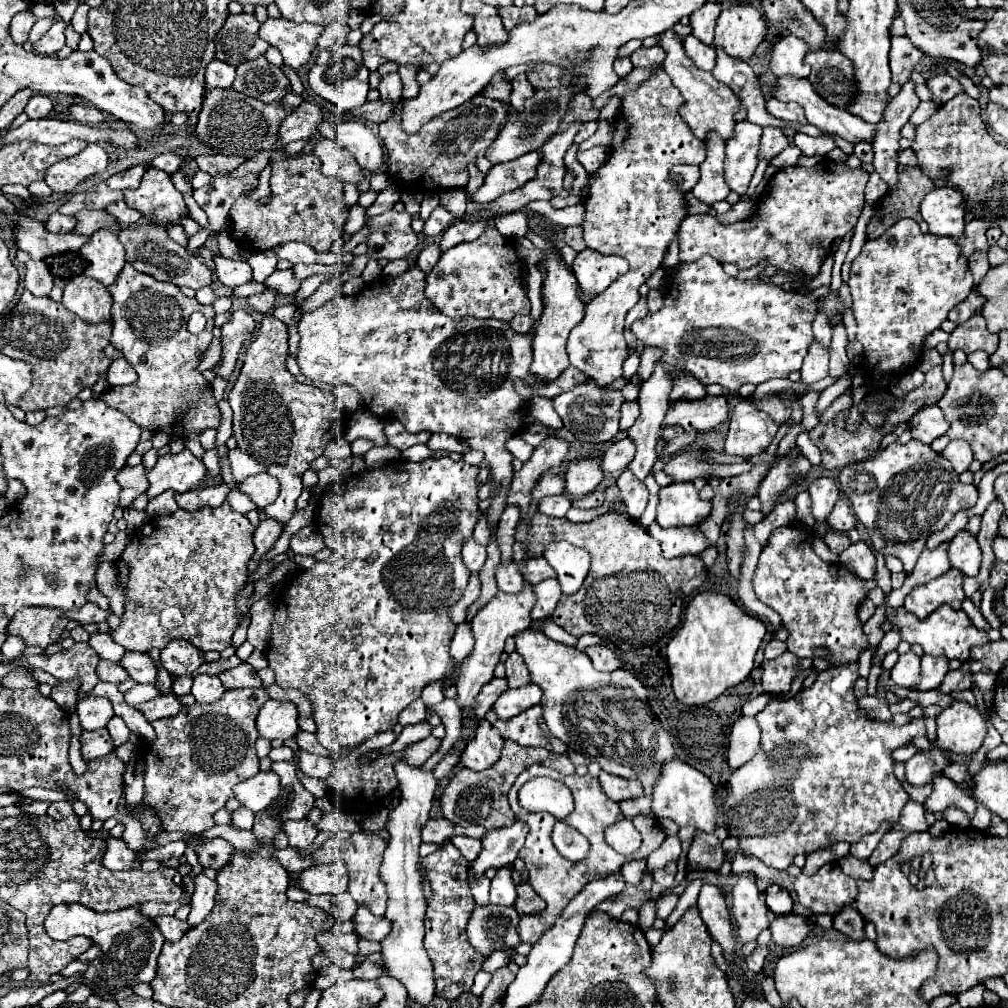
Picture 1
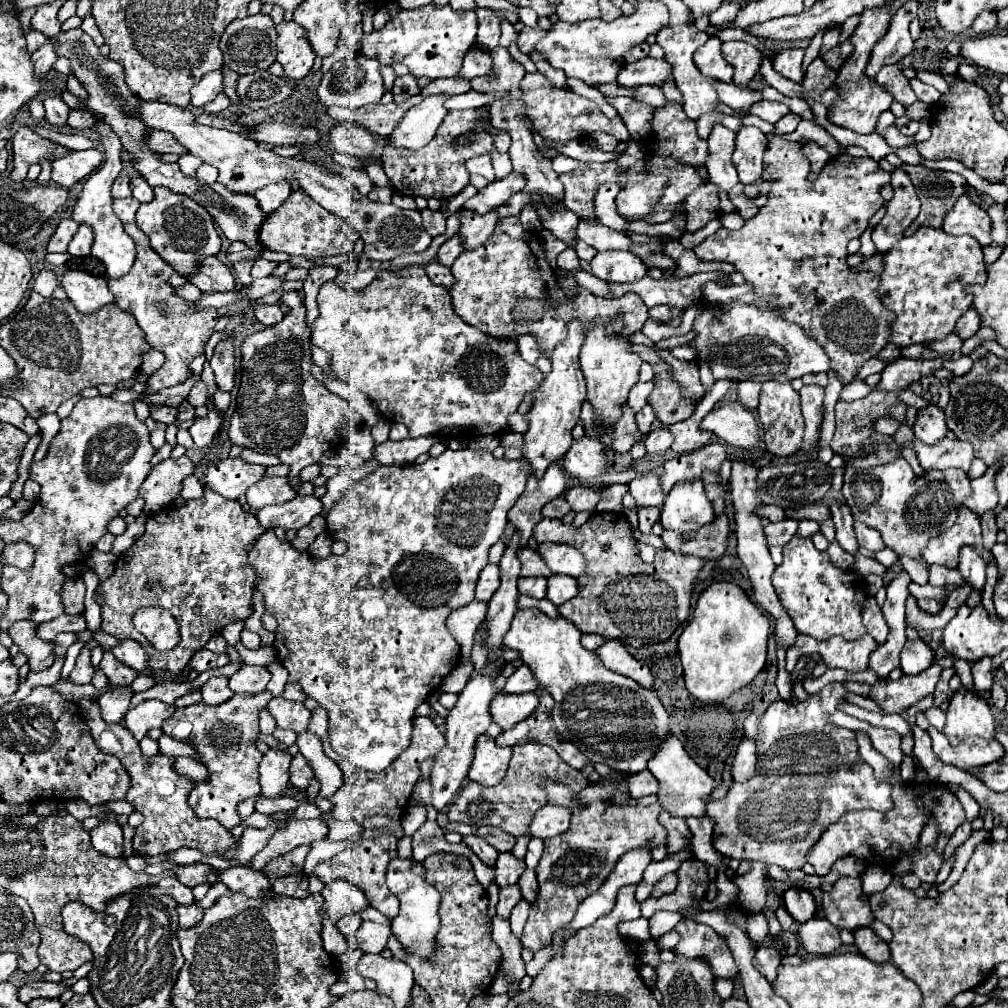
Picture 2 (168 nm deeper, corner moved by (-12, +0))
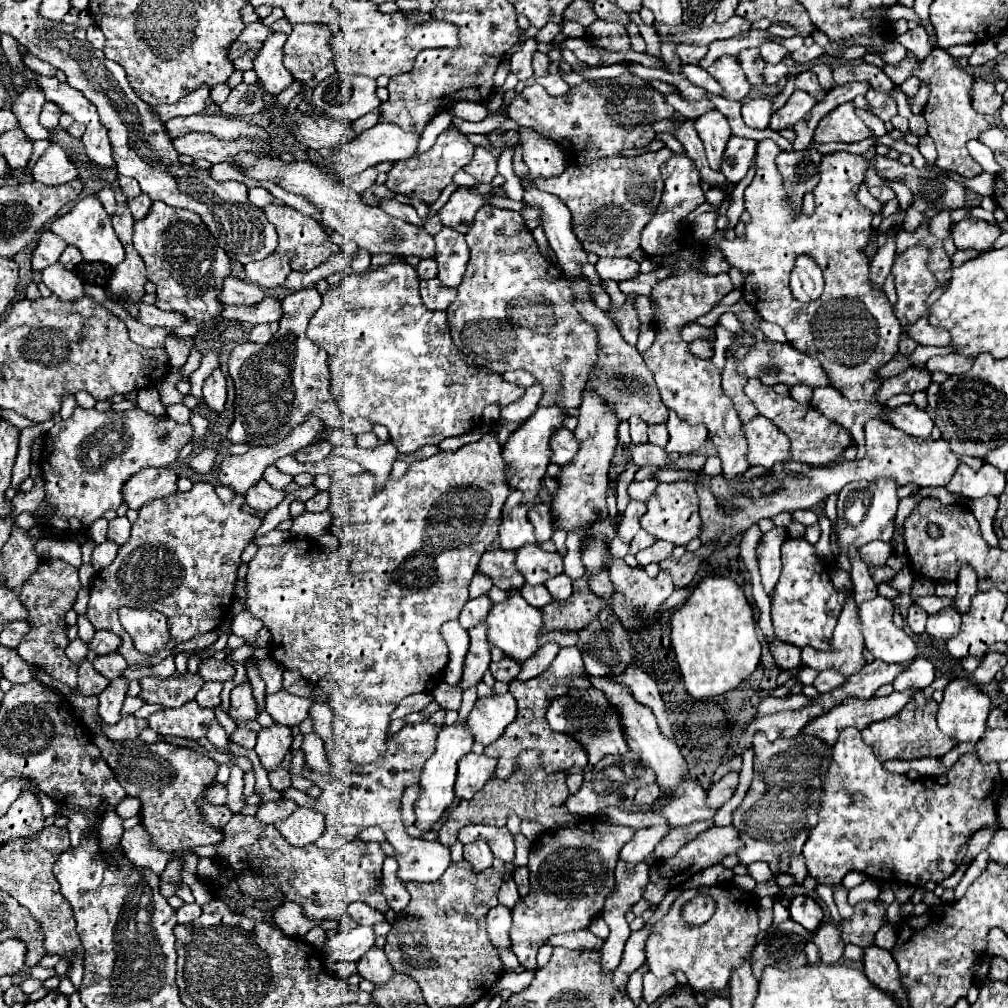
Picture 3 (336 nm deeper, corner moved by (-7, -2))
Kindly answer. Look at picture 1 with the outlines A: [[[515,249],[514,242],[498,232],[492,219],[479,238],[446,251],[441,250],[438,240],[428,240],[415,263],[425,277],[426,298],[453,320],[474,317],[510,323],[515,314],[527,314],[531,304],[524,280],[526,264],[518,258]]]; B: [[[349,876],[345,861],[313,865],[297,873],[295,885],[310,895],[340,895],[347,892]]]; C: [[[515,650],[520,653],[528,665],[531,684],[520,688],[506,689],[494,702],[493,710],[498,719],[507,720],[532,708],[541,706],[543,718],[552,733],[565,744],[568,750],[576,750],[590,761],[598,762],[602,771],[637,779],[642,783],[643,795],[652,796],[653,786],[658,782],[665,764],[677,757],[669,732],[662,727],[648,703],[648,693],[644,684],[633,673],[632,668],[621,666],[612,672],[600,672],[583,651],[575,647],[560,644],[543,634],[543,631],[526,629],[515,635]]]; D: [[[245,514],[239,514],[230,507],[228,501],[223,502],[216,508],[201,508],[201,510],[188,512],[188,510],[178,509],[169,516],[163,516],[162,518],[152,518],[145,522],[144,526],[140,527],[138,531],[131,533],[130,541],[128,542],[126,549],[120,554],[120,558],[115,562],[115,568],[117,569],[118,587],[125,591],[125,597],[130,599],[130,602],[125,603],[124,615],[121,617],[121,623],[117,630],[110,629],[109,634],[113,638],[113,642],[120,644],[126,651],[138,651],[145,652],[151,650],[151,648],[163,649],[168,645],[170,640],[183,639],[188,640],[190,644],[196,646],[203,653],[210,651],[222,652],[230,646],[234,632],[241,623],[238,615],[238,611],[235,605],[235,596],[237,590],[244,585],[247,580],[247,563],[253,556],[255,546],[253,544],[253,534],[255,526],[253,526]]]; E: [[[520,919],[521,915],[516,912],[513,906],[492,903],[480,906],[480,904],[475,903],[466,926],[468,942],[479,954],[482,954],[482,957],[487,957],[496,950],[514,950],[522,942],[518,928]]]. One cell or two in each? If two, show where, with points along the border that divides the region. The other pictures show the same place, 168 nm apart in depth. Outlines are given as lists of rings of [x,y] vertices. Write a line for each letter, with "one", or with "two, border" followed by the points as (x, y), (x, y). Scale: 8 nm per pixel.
A: two, border (443, 251), (431, 269), (424, 275)
B: one
C: two, border (531, 683), (534, 682), (542, 691), (539, 705)
D: one
E: one

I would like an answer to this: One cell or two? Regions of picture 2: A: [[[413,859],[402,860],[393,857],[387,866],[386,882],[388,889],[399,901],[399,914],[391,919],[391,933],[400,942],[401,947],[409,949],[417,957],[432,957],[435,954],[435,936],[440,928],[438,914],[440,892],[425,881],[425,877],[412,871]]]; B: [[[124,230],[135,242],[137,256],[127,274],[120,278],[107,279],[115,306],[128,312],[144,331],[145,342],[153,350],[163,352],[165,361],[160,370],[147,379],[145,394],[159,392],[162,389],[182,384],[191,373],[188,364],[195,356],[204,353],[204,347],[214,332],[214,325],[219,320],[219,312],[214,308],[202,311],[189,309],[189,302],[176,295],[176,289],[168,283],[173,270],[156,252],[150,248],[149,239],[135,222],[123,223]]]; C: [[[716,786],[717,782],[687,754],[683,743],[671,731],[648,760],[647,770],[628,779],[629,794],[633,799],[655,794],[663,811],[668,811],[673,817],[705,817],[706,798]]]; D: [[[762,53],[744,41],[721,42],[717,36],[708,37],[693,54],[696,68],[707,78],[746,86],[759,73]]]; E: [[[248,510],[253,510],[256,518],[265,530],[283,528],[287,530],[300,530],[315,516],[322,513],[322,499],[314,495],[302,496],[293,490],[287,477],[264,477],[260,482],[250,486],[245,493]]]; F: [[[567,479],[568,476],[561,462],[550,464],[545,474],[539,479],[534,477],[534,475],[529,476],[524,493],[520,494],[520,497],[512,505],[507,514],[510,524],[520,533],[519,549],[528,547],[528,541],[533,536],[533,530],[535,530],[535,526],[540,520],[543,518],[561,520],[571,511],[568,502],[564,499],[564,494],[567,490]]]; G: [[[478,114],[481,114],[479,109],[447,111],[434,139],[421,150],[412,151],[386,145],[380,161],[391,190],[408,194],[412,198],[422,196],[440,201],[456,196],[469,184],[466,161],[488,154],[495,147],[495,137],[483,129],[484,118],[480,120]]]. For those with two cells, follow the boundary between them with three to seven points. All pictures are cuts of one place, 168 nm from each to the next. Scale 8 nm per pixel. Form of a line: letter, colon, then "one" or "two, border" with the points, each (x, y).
A: one
B: one
C: two, border (647, 768), (657, 781), (657, 795)
D: two, border (722, 43), (720, 51), (723, 59), (732, 69), (732, 82)
E: two, border (297, 495), (289, 501), (266, 505), (254, 512)
F: two, border (563, 495), (548, 501), (540, 509), (543, 517)
G: one

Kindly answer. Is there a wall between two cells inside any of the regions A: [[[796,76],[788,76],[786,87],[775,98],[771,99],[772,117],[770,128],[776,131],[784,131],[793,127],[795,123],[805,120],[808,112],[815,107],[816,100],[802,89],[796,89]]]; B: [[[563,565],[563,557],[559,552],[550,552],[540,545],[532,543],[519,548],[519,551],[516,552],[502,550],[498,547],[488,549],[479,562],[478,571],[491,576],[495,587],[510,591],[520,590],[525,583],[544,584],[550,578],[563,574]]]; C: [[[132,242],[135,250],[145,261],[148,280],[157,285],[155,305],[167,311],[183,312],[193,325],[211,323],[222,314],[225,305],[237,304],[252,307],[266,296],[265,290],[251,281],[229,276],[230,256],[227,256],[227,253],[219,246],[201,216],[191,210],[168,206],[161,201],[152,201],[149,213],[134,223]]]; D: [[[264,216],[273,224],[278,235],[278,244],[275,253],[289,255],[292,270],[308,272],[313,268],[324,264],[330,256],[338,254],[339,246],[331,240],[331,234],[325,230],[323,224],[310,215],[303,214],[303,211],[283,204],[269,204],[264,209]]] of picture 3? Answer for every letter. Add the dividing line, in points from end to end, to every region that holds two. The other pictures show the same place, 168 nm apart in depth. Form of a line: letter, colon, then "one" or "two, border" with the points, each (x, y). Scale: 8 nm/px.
A: two, border (795, 88), (785, 103), (772, 115)
B: two, border (516, 552), (514, 564), (526, 582)
C: two, border (228, 276), (222, 280), (217, 297), (223, 306)
D: one

